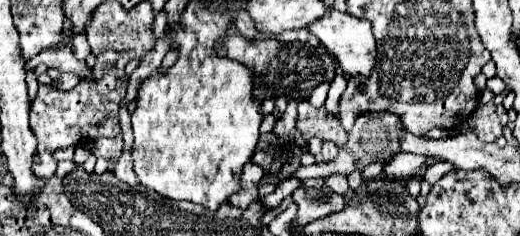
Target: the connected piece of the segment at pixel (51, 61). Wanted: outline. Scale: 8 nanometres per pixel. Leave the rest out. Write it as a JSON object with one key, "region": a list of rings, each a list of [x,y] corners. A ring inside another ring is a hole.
{"region":[[[71,45],[49,47],[49,49],[41,51],[35,59],[25,61],[25,69],[31,71],[31,69],[35,69],[39,63],[45,63],[47,67],[59,69],[61,73],[77,73],[77,75],[81,75],[83,79],[87,79],[89,73],[91,73],[91,69],[85,65],[85,61],[75,59],[75,55],[73,55],[73,51],[71,51]]]}

